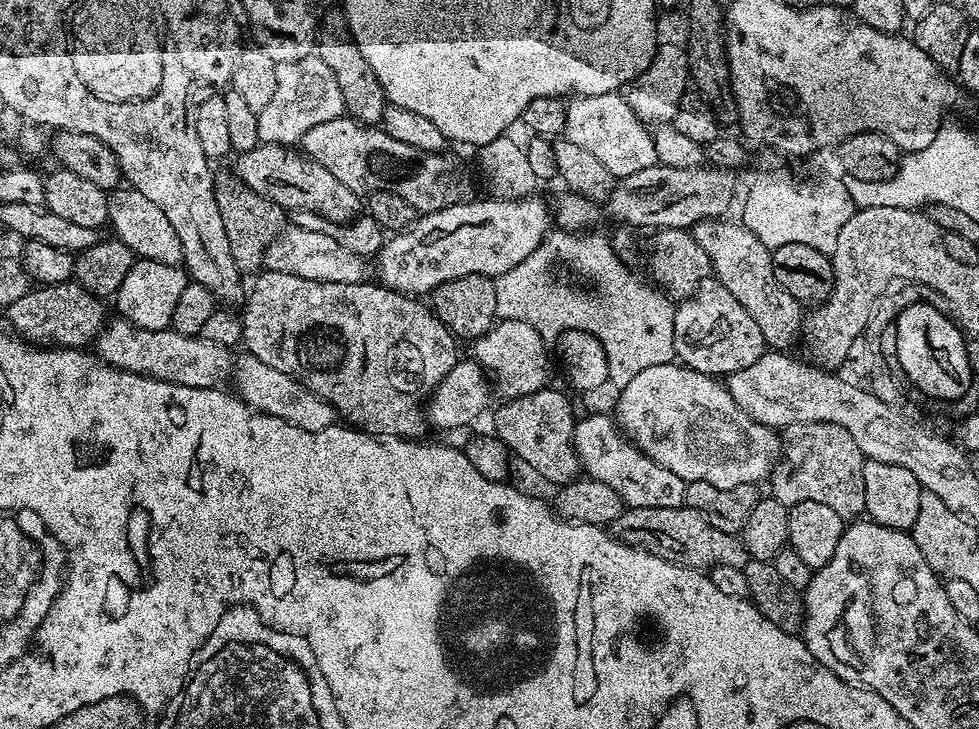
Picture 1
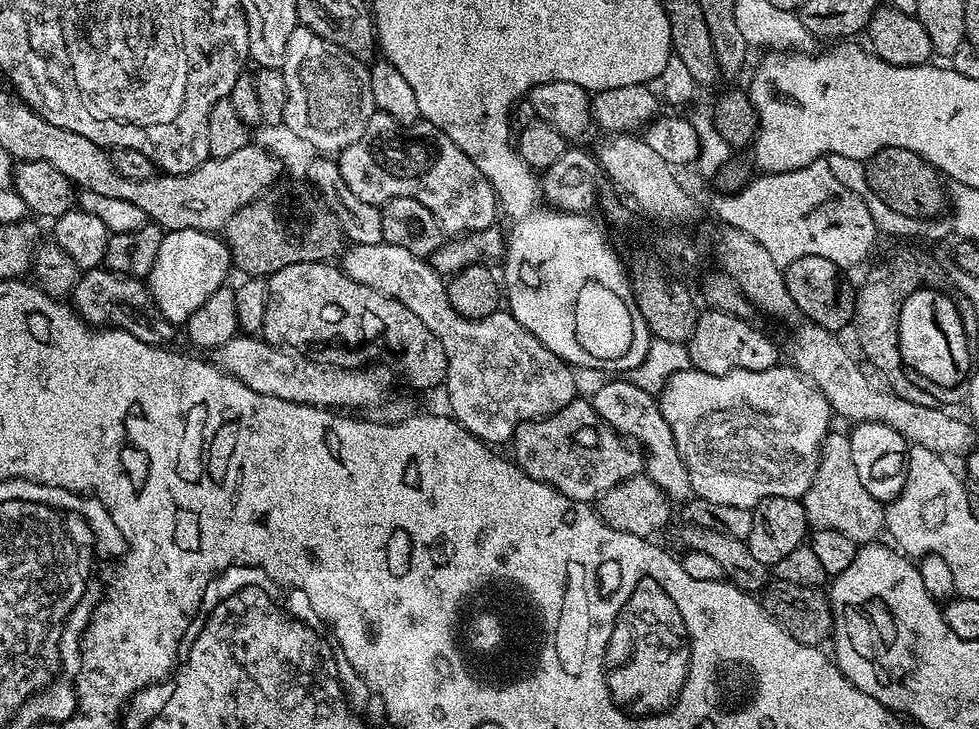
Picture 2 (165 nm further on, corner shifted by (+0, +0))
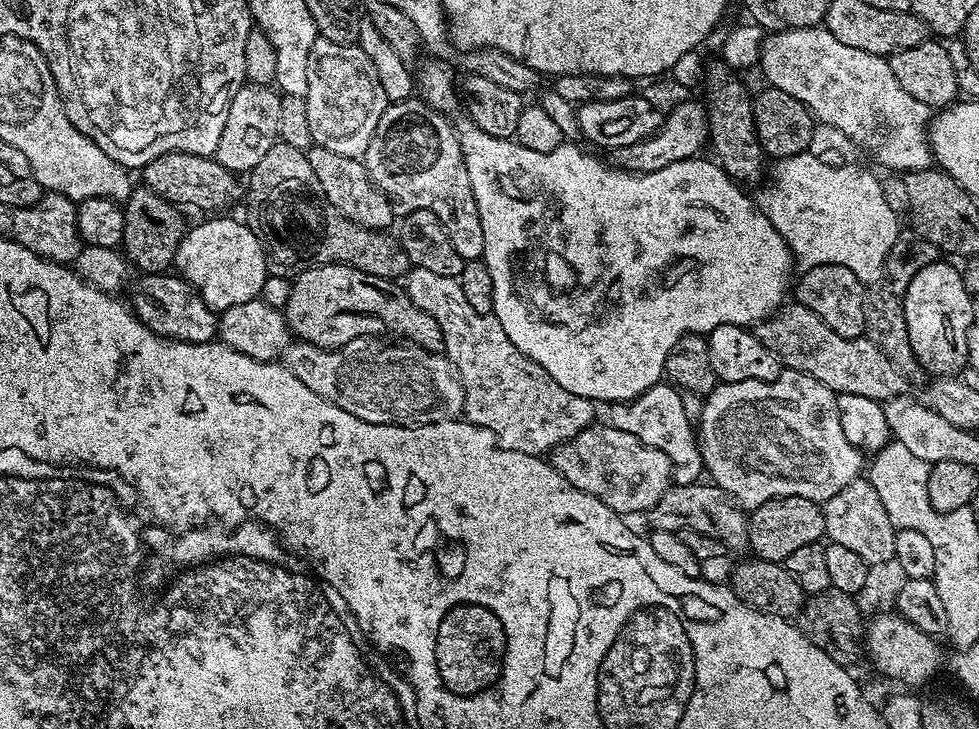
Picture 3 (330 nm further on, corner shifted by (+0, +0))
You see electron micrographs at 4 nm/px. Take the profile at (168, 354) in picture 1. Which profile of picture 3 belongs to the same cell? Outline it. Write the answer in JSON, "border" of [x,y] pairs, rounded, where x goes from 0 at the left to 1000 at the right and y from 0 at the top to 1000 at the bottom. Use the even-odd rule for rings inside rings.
{"border":[[[364,461],[348,477],[327,477],[318,469],[299,469],[290,481],[288,494],[311,528],[317,529],[317,535],[325,540],[325,546],[333,546],[333,551],[349,557],[349,562],[362,568],[362,573],[370,573],[370,579],[410,582],[423,587],[427,582],[446,582],[467,575],[474,562],[474,531],[457,488],[436,483],[426,472],[404,471],[409,472],[391,472],[380,461]]]}

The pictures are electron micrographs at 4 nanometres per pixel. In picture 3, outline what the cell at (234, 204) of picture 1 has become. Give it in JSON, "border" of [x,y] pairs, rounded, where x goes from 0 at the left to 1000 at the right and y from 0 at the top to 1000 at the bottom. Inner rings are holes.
{"border":[[[298,206],[293,211],[295,214],[279,213],[251,241],[251,306],[270,339],[270,350],[275,359],[274,377],[301,381],[309,369],[324,368],[326,362],[355,362],[391,384],[408,385],[419,366],[415,343],[411,343],[408,328],[399,317],[371,313],[369,307],[354,302],[327,259],[327,251],[323,247],[321,233],[317,233],[315,218],[308,217],[305,207]]]}

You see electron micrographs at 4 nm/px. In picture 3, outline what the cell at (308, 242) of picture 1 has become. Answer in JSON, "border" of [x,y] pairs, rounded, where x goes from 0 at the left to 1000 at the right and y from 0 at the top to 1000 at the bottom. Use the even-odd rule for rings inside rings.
{"border":[[[421,365],[412,380],[411,395],[417,402],[419,414],[427,420],[427,425],[435,425],[435,431],[439,431],[439,436],[451,447],[453,487],[462,498],[466,516],[474,531],[473,569],[478,580],[501,590],[507,598],[510,613],[555,627],[574,606],[589,598],[594,588],[602,587],[610,575],[610,556],[606,550],[590,540],[582,540],[582,535],[570,529],[570,524],[566,524],[566,519],[562,519],[562,513],[558,513],[550,497],[533,486],[533,480],[529,480],[529,475],[517,464],[517,453],[513,453],[506,433],[488,431],[488,425],[476,414],[476,403],[472,403],[472,392],[467,380],[443,376],[440,370]]]}

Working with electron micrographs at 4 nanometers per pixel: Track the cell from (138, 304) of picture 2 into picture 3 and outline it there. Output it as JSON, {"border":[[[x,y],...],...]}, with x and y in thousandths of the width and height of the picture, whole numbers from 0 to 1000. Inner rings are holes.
{"border":[[[147,376],[138,385],[139,396],[135,401],[133,421],[145,443],[154,455],[160,455],[169,466],[189,466],[192,472],[215,472],[222,465],[222,429],[200,402],[199,395],[183,376]]]}

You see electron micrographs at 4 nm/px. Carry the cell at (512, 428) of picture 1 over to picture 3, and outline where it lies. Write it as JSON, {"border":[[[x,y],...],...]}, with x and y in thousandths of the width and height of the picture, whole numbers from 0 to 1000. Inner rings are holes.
{"border":[[[606,579],[602,587],[594,588],[586,601],[565,615],[562,621],[562,635],[572,646],[574,656],[578,656],[578,661],[582,661],[584,669],[611,683],[616,691],[623,694],[623,700],[634,705],[642,705],[641,702],[661,705],[687,663],[686,635],[684,628],[680,628],[680,623],[676,623],[676,617],[660,612],[660,606],[648,601],[648,595],[639,595],[639,590],[631,590],[620,579]]]}

